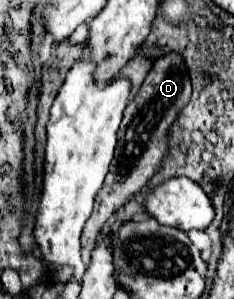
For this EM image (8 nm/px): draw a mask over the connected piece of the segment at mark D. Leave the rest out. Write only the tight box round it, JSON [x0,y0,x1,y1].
[82,53,192,265]

